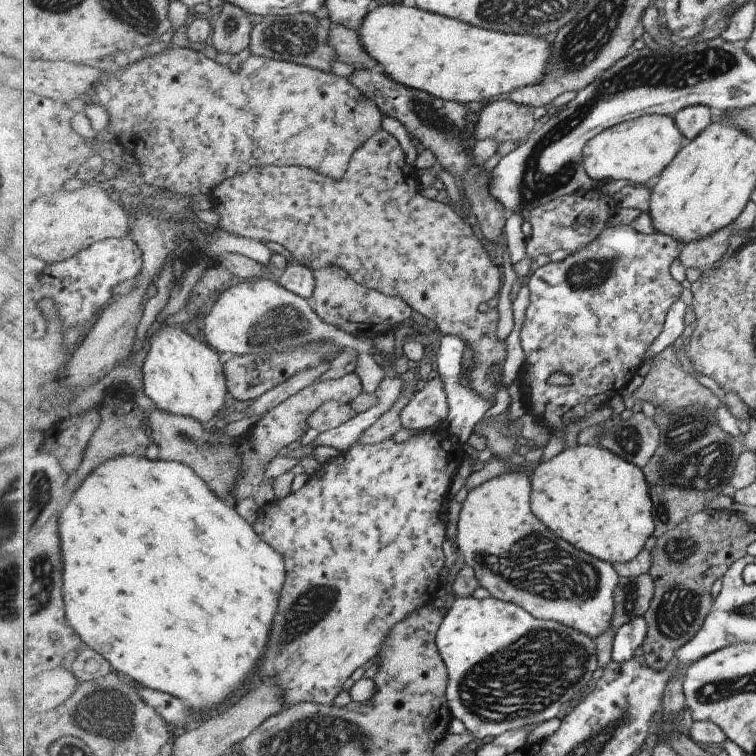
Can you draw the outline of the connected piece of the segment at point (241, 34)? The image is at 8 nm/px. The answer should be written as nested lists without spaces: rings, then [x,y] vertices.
[[[215,3],[212,16],[212,44],[217,51],[233,56],[245,48],[250,49],[254,24],[243,8],[236,4]]]

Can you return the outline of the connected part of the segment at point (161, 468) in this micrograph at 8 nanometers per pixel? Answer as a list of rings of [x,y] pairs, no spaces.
[[[115,456],[113,460],[95,466],[87,474],[85,482],[77,486],[77,492],[70,496],[69,502],[61,510],[61,540],[65,540],[63,592],[68,623],[85,640],[85,646],[101,654],[110,662],[112,669],[119,673],[141,682],[147,688],[187,700],[188,706],[193,711],[202,712],[203,716],[211,716],[225,709],[222,705],[229,702],[231,696],[245,690],[245,680],[251,680],[255,676],[255,670],[267,652],[269,636],[279,608],[277,604],[287,580],[285,558],[269,542],[265,542],[264,537],[257,534],[254,524],[247,522],[233,504],[214,493],[197,472],[181,462],[161,460],[159,456],[155,460],[146,456]]]

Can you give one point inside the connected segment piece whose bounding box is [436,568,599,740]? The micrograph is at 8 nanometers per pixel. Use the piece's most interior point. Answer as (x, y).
(495, 686)

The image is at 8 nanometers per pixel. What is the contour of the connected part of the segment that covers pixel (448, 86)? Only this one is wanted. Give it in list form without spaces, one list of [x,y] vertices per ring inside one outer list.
[[[403,4],[375,6],[367,14],[363,26],[357,32],[369,56],[373,56],[379,62],[380,69],[393,78],[397,84],[428,92],[431,96],[443,100],[465,102],[465,104],[475,101],[483,102],[483,100],[491,101],[491,98],[511,94],[523,86],[535,86],[543,82],[547,74],[549,58],[553,56],[553,46],[547,40],[547,36],[505,34],[505,32],[493,32],[485,28],[481,30],[462,20],[427,12],[416,6],[403,6]]]

